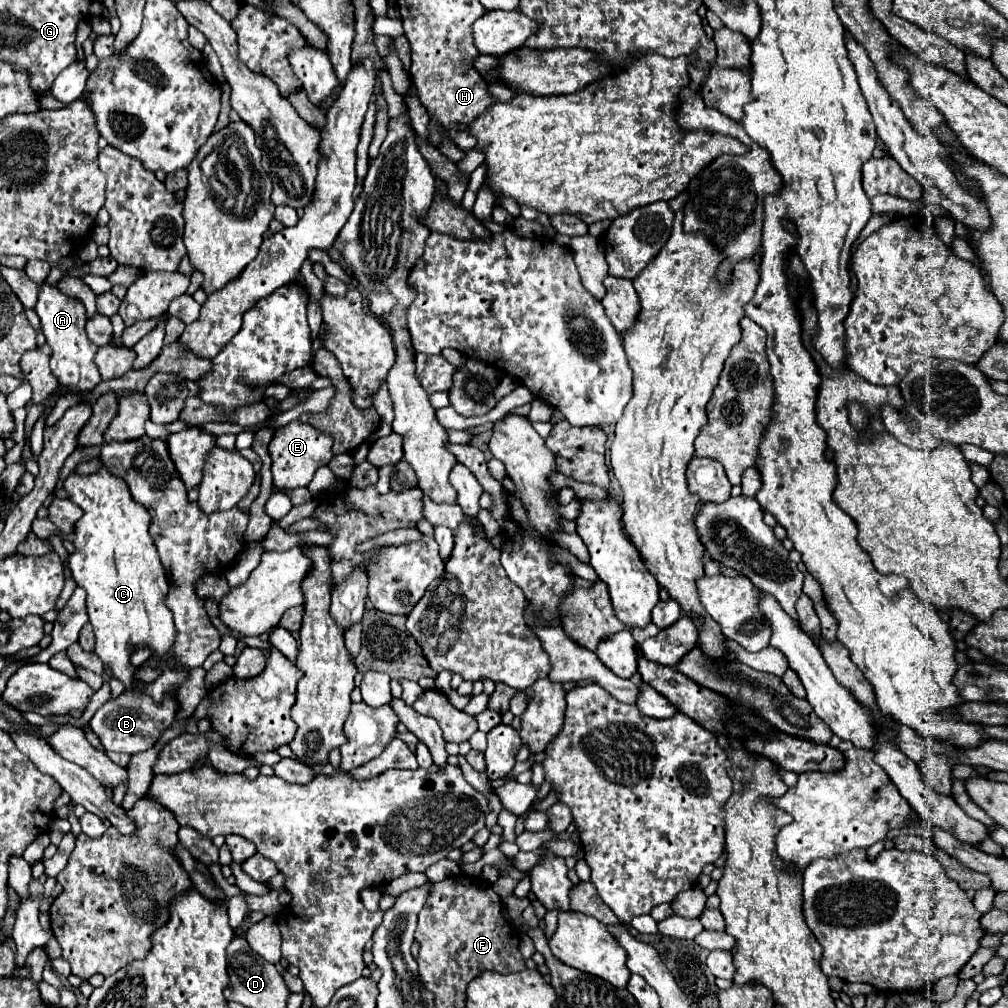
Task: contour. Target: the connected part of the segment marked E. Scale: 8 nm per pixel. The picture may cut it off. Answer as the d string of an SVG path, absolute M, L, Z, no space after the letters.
M294 420L288 426L274 430L274 436L268 444L268 454L272 458L274 486L278 490L280 488L294 490L294 488L300 488L300 486L308 486L310 480L314 478L316 470L332 460L332 438L318 432L316 428L302 424L300 420Z

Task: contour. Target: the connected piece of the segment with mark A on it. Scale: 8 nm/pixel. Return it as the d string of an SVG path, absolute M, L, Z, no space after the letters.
M40 284L40 294L36 302L36 314L42 322L42 334L46 336L46 342L52 346L52 358L50 358L50 368L52 374L58 376L62 388L68 388L72 392L80 390L92 390L102 378L98 372L98 366L94 364L94 356L98 352L98 346L92 344L92 340L86 336L86 308L84 304L74 298L64 294L58 284Z

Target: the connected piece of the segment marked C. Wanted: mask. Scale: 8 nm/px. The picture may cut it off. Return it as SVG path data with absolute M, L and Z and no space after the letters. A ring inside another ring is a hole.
M102 462L94 474L84 476L72 472L64 480L64 490L70 494L68 500L84 510L72 532L74 554L70 556L70 570L76 584L88 594L86 608L96 634L96 656L110 668L116 680L126 688L150 696L156 706L160 706L164 698L178 700L178 688L188 680L190 670L186 666L176 666L174 656L162 660L162 656L172 652L178 632L172 612L164 604L168 580L148 532L152 522L148 508L136 502L128 484L120 476L114 476ZM138 644L150 650L152 660L160 660L162 674L154 682L140 682L136 678L140 666L134 666L130 658L138 650Z

